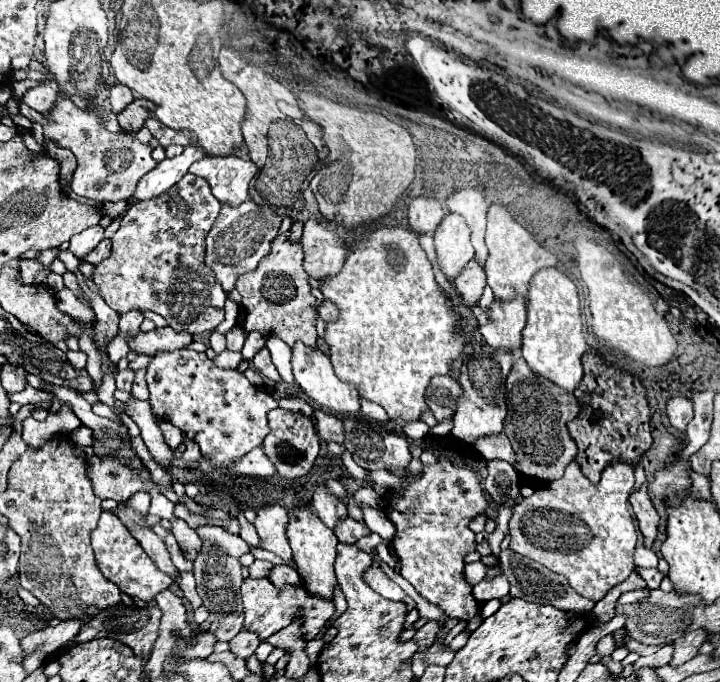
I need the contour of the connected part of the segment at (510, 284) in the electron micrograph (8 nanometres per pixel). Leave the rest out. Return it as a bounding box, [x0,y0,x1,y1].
[486,209,556,301]

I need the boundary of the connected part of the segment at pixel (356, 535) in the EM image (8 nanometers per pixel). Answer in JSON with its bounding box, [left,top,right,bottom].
[334,517,370,543]

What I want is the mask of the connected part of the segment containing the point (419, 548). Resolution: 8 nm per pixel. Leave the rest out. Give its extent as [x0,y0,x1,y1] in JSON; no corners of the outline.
[382,459,486,631]

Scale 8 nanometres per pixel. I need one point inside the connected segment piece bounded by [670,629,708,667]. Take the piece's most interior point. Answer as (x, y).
(687, 647)

